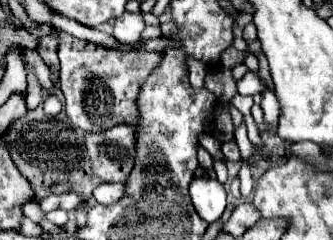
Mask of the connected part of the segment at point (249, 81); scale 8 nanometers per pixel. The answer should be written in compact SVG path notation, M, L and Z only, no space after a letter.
M247 73L241 81L237 81L237 93L241 95L257 95L263 93L265 81L257 73Z

